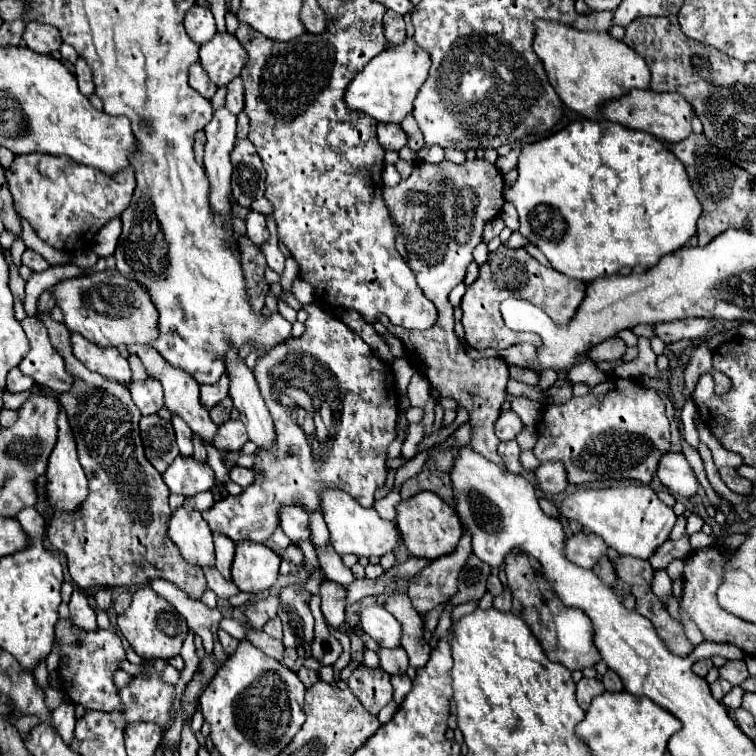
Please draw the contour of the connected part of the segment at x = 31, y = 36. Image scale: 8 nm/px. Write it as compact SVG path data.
M28 22L26 32L24 32L24 44L34 52L50 54L58 50L62 44L60 30L56 26L42 24L42 22Z

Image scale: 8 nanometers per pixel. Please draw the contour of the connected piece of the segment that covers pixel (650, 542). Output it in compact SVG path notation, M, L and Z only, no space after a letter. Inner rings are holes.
M622 486L622 488L578 488L562 500L560 512L568 520L580 522L590 532L598 534L622 556L648 560L654 550L664 544L676 522L676 514L668 508L650 486Z

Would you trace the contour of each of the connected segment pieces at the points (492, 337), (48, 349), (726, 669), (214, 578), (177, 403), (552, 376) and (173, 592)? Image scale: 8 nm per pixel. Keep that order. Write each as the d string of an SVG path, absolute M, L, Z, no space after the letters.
M500 246L496 252L490 254L488 264L480 266L480 276L474 284L468 286L464 298L462 298L462 326L466 330L466 340L470 346L476 350L484 348L496 348L504 350L514 344L530 342L534 346L540 346L542 340L538 334L522 334L522 332L512 332L506 328L502 316L500 316L500 302L506 298L522 298L528 300L530 304L536 304L538 308L546 310L550 318L562 326L568 324L582 300L586 296L586 284L576 282L572 278L564 278L564 274L556 274L556 270L542 266L538 260L534 260L530 254L526 254L524 248L510 250L506 246Z
M34 316L24 318L22 328L30 340L30 350L22 358L18 368L26 376L34 378L34 382L40 386L48 386L60 394L66 392L72 386L72 376L66 372L64 360L52 348L46 326Z
M734 660L734 662L726 662L724 666L720 666L718 668L718 672L720 672L720 678L724 678L724 680L728 680L732 686L738 686L738 684L742 684L750 674L748 674L748 670L746 670L746 664L744 664L744 660Z
M206 566L204 574L206 574L206 580L208 580L208 588L212 588L218 594L218 598L230 598L230 596L234 596L234 594L240 592L236 588L236 584L226 582L224 576L214 566Z
M136 344L136 346L130 346L128 348L132 354L138 354L138 358L142 360L144 368L148 370L150 376L158 378L162 382L162 388L164 388L164 400L166 400L166 408L172 412L172 414L178 414L184 418L184 422L192 428L192 432L198 432L202 436L202 440L210 446L214 446L214 436L218 432L218 426L210 420L208 416L208 410L204 410L204 406L200 404L200 390L198 390L198 382L190 376L190 374L184 374L184 370L176 370L172 366L168 366L168 362L164 362L164 358L160 358L160 354L156 354L156 350L152 350L150 346L142 346L142 344Z
M546 369L539 375L539 383L537 388L539 391L545 391L549 389L558 378L559 374L556 371Z
M152 578L150 586L164 596L170 604L176 606L176 610L186 618L190 630L194 630L202 642L204 642L204 650L206 654L212 654L214 650L214 634L212 634L212 626L216 626L222 620L222 614L216 608L208 608L204 606L200 600L190 598L182 588L178 588L176 584L162 580L162 578Z

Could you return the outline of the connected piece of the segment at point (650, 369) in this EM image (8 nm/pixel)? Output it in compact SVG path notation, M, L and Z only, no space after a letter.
M640 336L638 339L638 358L632 362L622 364L622 374L620 378L638 378L642 374L646 376L658 376L656 368L656 354L650 348L650 340L646 336Z

